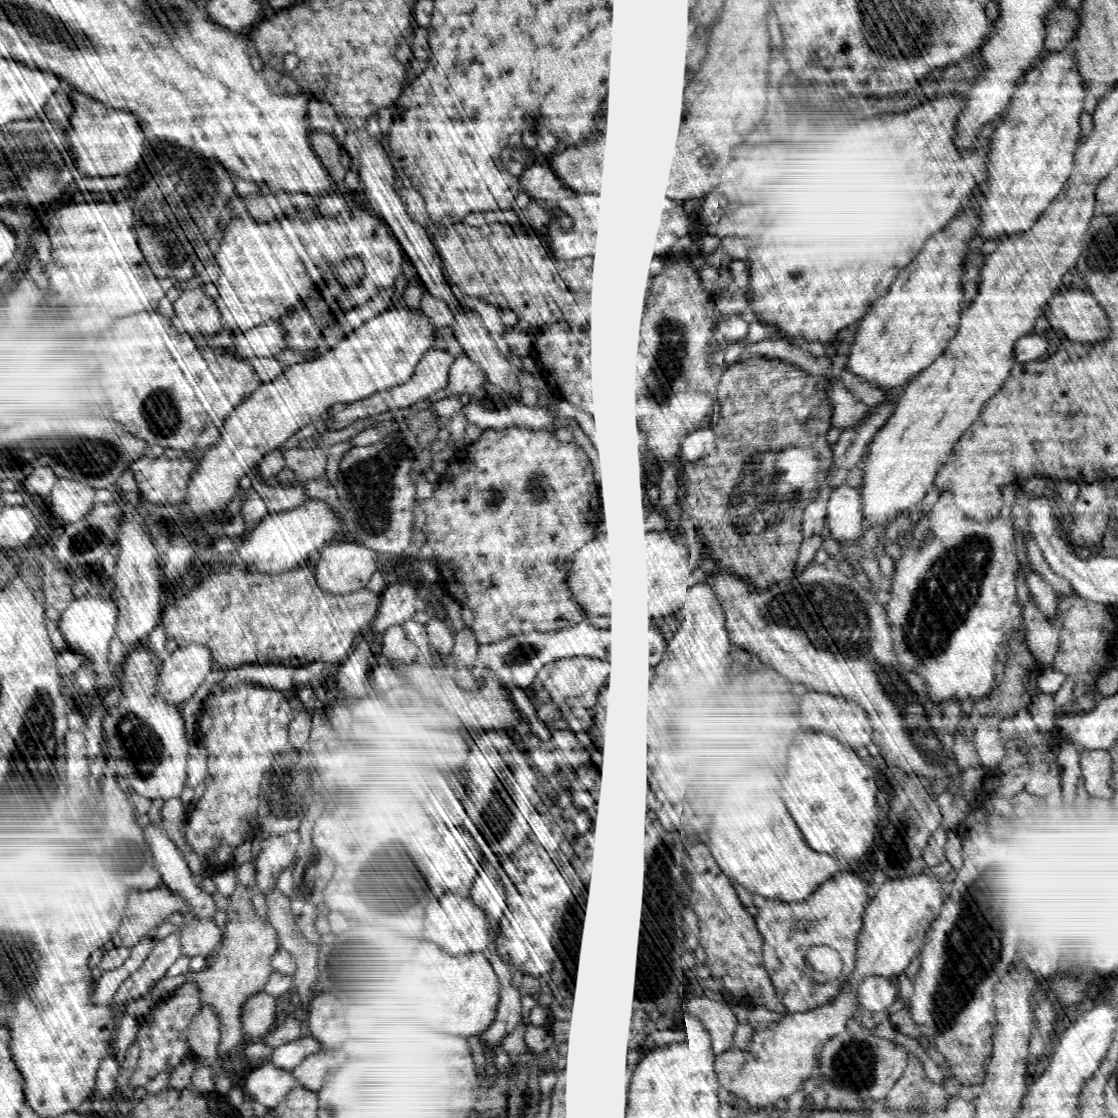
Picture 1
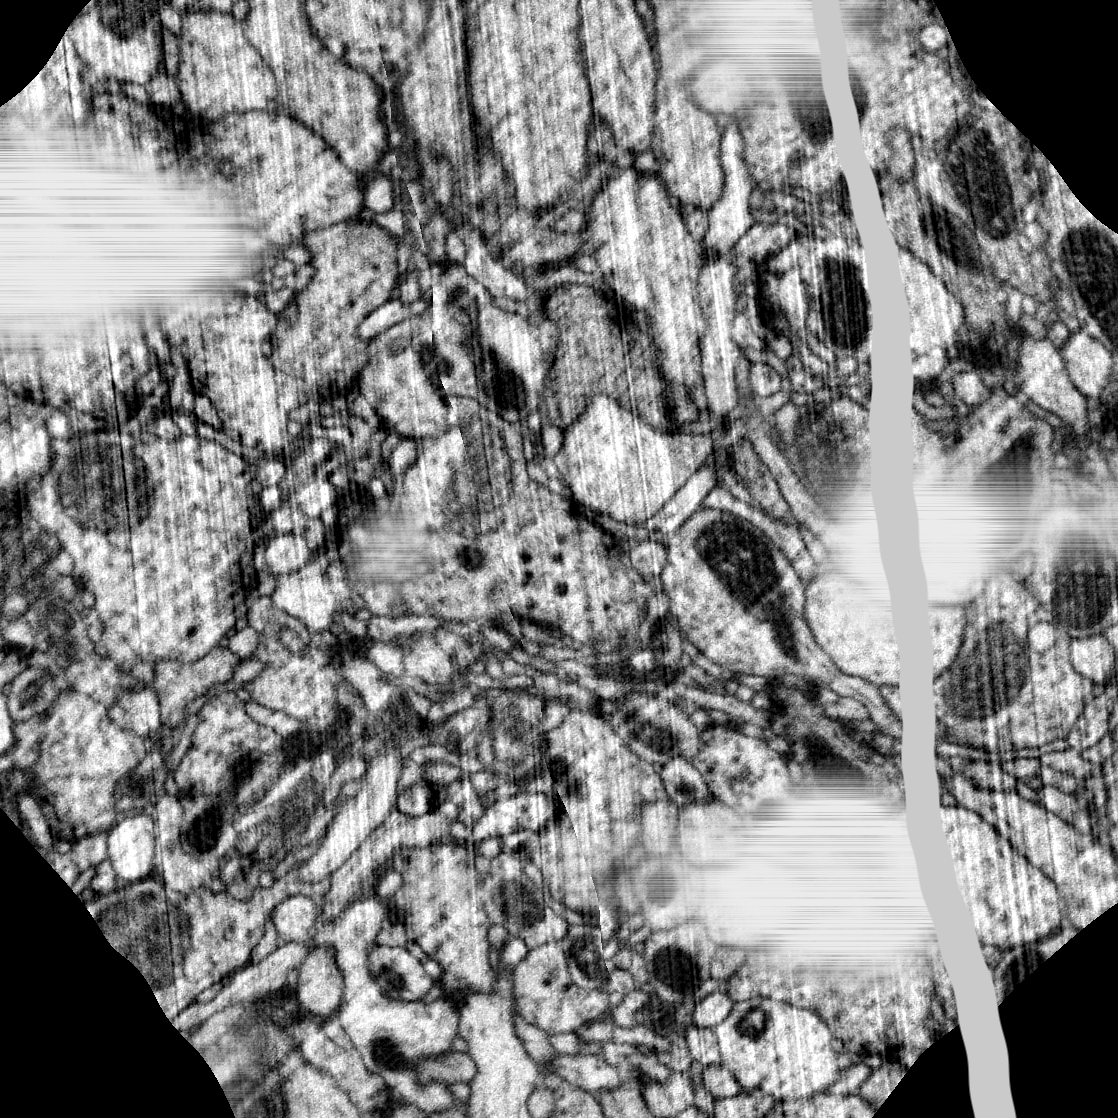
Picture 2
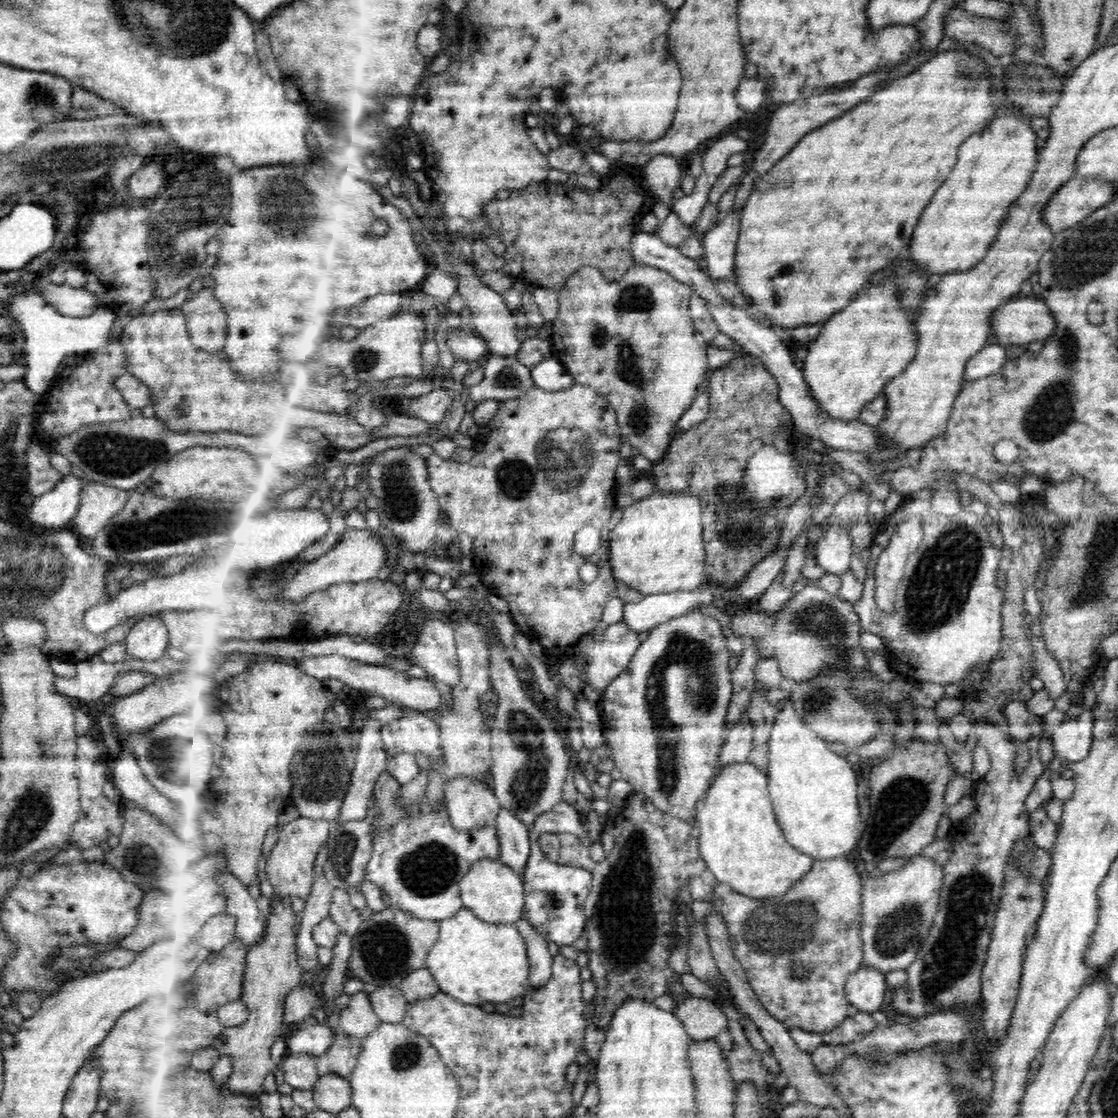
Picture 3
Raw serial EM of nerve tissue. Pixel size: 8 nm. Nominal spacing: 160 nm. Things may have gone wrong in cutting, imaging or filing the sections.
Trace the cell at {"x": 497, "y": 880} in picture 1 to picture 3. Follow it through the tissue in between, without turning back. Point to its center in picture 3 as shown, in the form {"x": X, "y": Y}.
{"x": 513, "y": 834}

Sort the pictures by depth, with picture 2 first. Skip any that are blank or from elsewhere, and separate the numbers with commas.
2, 3, 1

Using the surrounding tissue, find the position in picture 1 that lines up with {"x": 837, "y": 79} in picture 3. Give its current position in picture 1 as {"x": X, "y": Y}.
{"x": 875, "y": 75}

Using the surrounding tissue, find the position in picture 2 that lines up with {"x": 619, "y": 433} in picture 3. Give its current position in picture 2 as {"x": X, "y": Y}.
{"x": 499, "y": 421}

